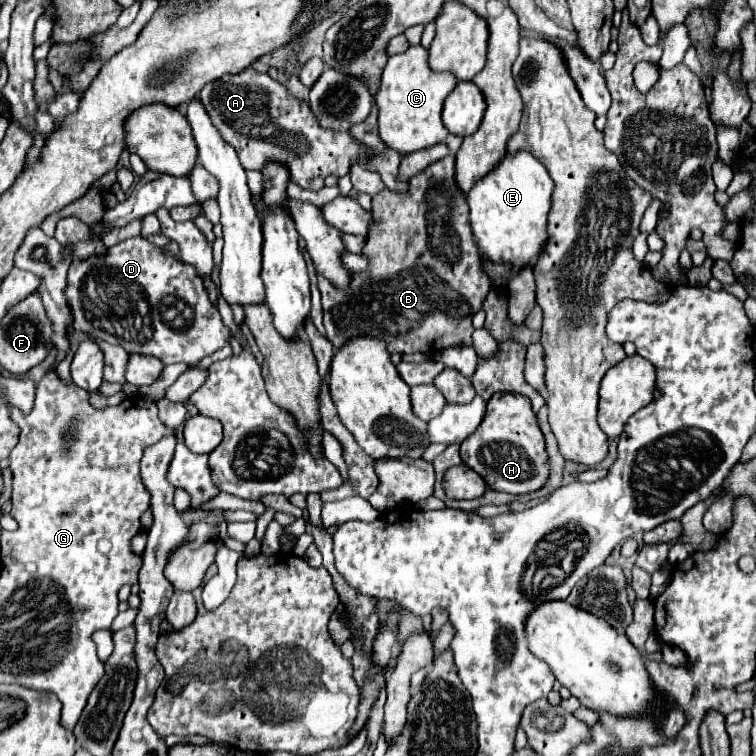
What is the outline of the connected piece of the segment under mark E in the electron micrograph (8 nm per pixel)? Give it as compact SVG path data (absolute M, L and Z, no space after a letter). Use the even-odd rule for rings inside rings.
M529 153L507 155L495 173L483 177L483 181L471 189L471 195L467 195L471 229L481 257L495 263L507 261L511 273L535 265L549 239L547 215L551 209L553 187L547 169Z

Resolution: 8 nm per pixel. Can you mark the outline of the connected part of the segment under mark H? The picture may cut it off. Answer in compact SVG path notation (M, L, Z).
M519 393L493 395L491 401L487 403L487 413L483 417L483 423L479 425L479 429L473 435L469 435L461 443L461 459L463 459L463 463L467 463L467 467L475 469L483 479L487 479L487 485L493 491L525 495L525 493L543 489L549 479L549 455L545 451L545 437L539 429L537 415L531 409L531 401Z

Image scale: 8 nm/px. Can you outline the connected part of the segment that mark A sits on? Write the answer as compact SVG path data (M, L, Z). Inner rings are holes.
M251 67L207 83L199 95L209 117L223 133L223 139L239 153L245 169L261 171L267 163L281 163L287 167L293 183L303 189L319 191L327 175L343 177L351 163L367 153L367 149L359 149L347 133L323 129L309 103L291 95L283 83L271 79L267 73L259 73Z

